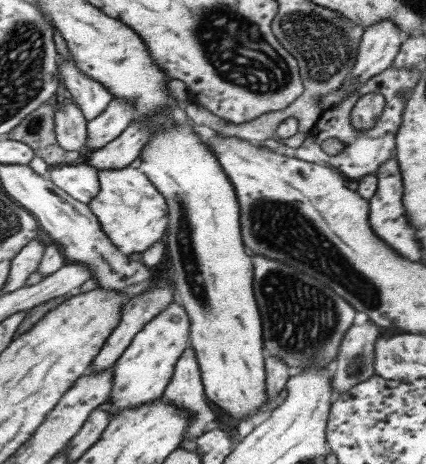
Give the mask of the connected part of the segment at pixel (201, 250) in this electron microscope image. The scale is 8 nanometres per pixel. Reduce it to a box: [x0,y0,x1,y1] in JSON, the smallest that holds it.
[140,118,266,421]

